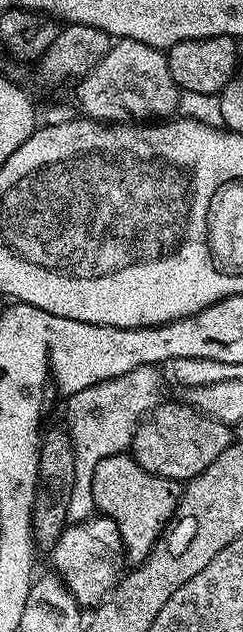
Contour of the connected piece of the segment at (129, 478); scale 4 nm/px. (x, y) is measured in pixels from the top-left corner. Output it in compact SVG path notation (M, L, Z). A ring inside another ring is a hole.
M130 454L105 457L93 473L93 501L96 512L112 519L120 531L123 554L132 564L146 559L153 545L162 537L164 529L175 515L179 503L180 480L157 477L145 469Z

